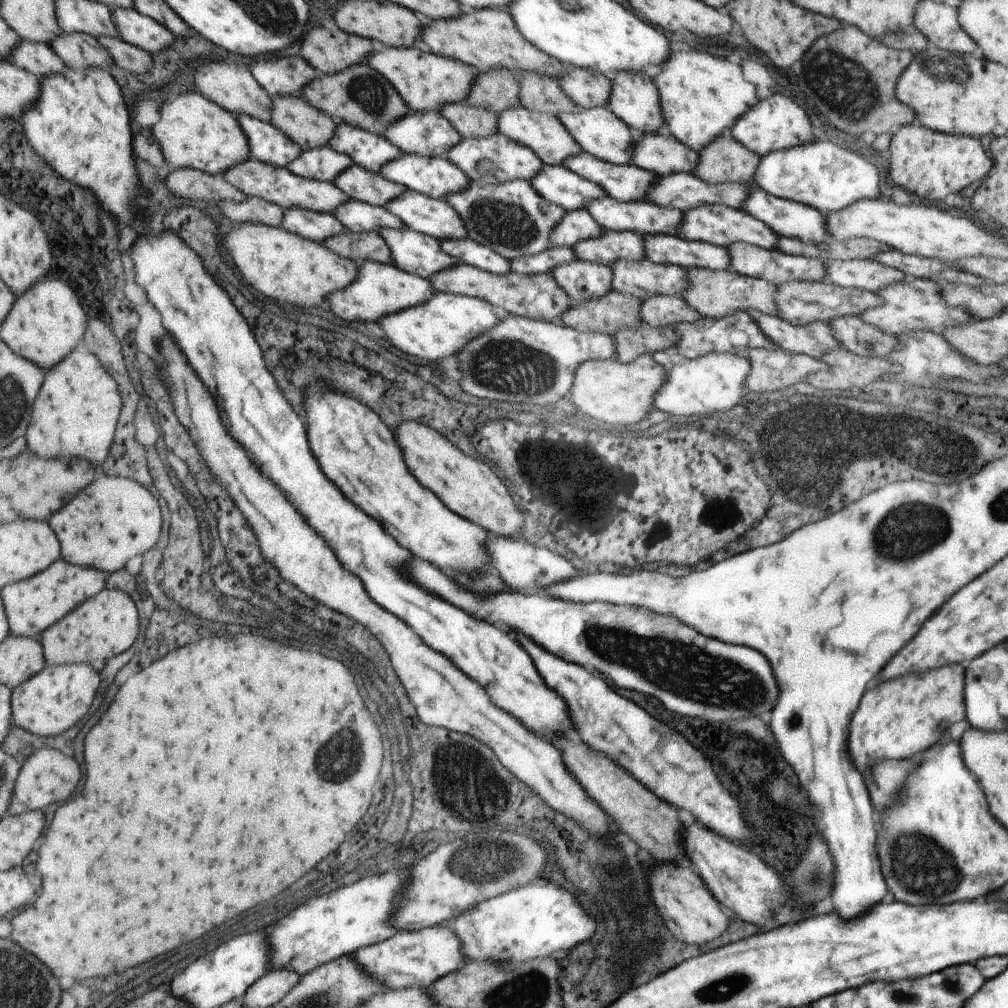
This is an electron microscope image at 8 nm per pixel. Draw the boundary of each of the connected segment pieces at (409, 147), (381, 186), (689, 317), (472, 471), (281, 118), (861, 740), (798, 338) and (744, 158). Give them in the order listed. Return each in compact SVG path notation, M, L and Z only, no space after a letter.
M414 112L388 126L385 136L402 153L426 158L446 158L446 152L460 144L462 136L439 112Z
M354 162L352 168L348 168L335 183L343 189L343 192L352 196L352 200L360 200L370 206L381 207L402 196L407 189L404 185L396 184L381 174L360 168Z
M652 296L642 301L640 319L654 328L671 326L679 328L698 322L701 314L683 299L682 296Z
M412 420L398 424L396 440L400 440L400 448L404 448L404 460L408 460L408 468L412 468L412 472L416 472L416 476L420 476L420 480L432 488L432 492L440 492L440 500L444 500L452 512L480 525L494 537L520 537L522 526L526 526L524 516L516 510L508 488L488 464L466 456L440 432Z
M305 96L275 98L273 123L306 151L331 146L339 127L337 119L316 108Z
M948 666L924 676L904 676L904 680L892 680L892 684L878 684L864 696L856 720L852 720L852 740L848 740L848 754L852 764L862 770L870 770L882 760L902 760L924 752L932 742L948 732L956 722L964 720L964 668Z
M748 311L748 314L776 346L788 352L820 359L824 354L841 347L829 323L812 322L800 326L793 325L780 316L760 311Z
M729 133L712 140L712 144L702 148L699 154L700 164L696 166L696 172L693 174L710 184L749 183L753 180L760 164L759 154L748 150Z

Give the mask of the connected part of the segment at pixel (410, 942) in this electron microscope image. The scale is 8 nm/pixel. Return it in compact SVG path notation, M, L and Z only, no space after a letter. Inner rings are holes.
M438 925L417 931L399 931L396 936L359 949L354 960L364 972L390 989L425 988L466 964L460 936L451 925Z

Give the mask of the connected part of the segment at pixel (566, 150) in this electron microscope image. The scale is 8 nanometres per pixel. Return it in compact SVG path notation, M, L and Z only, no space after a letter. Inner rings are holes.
M522 106L508 108L508 110L504 110L498 116L498 131L510 138L510 140L515 140L516 144L531 148L532 152L535 152L536 156L540 157L544 165L560 166L568 156L578 156L583 151L579 141L568 132L568 129L559 120L559 117L551 114L532 112L532 110L528 110Z

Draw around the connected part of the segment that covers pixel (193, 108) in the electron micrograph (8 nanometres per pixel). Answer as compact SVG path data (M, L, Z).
M184 90L173 102L163 103L161 119L152 127L162 144L171 169L193 168L212 174L226 174L230 168L252 158L252 144L239 117L202 92Z

